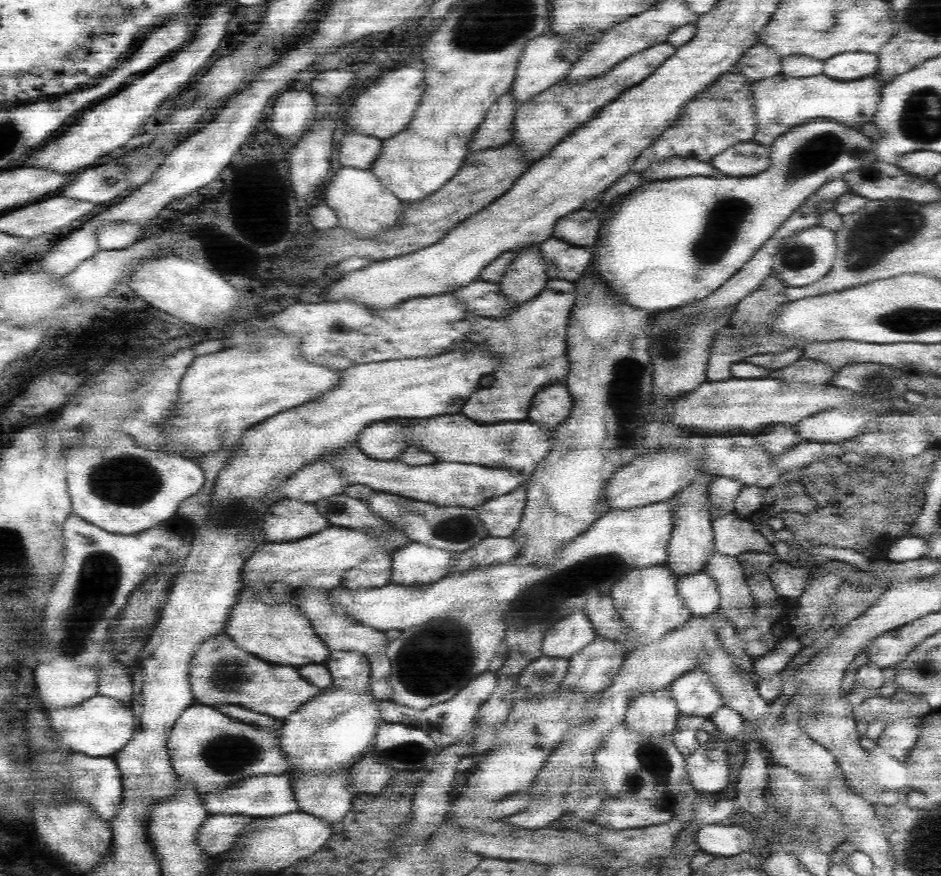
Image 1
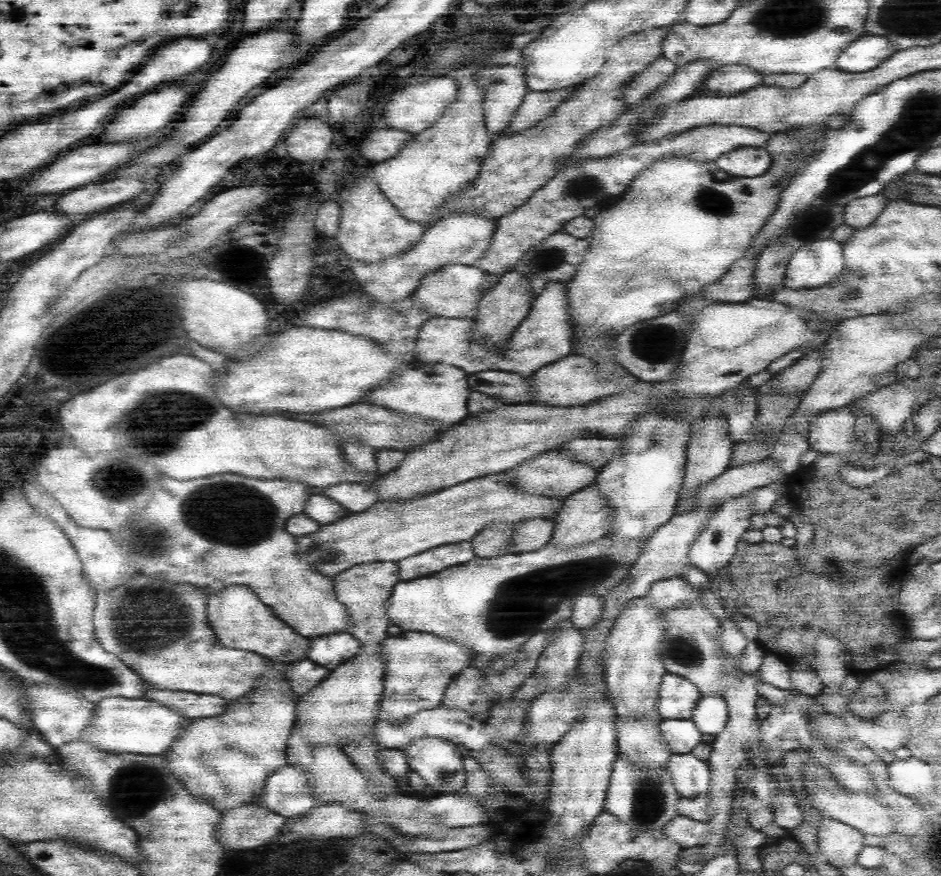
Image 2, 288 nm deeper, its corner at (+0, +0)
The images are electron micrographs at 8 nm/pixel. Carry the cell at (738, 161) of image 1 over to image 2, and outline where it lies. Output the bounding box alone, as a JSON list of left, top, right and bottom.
[712,148,772,178]

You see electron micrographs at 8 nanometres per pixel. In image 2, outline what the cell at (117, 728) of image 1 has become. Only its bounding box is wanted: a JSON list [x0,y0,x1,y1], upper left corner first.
[84,698,184,754]

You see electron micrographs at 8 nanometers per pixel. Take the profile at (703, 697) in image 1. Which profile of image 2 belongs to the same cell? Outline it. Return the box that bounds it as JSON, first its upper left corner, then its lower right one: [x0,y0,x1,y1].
[658,672,700,720]

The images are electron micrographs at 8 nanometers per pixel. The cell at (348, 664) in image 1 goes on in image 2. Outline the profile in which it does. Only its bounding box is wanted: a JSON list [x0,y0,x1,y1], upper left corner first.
[306,632,362,672]

